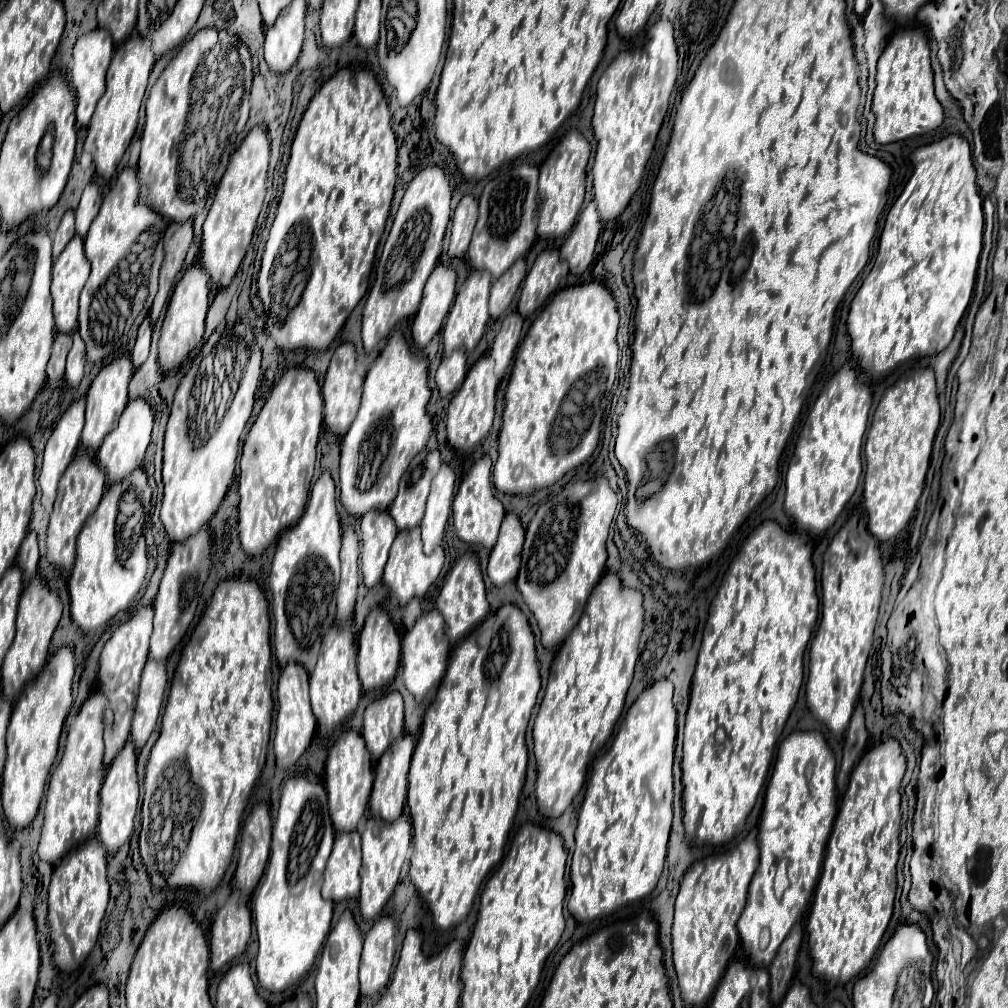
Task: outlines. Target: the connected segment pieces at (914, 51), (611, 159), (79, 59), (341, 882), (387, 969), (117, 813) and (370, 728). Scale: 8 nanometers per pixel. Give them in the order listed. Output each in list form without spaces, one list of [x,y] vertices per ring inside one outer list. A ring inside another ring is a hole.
[[[905,29],[891,37],[877,65],[877,87],[871,111],[875,113],[875,143],[887,145],[937,129],[945,115],[933,91],[929,41],[921,29]]]
[[[667,19],[657,21],[649,29],[649,41],[643,47],[639,59],[637,53],[623,51],[599,79],[593,113],[593,133],[597,137],[593,195],[603,223],[617,219],[629,205],[633,193],[639,189],[645,165],[651,157],[657,133],[669,107],[669,97],[675,81],[677,45],[673,37],[673,25]]]
[[[95,29],[95,31],[81,35],[73,47],[73,69],[71,69],[69,85],[75,89],[75,97],[77,97],[77,125],[79,127],[87,127],[97,101],[105,93],[105,73],[111,63],[111,57],[113,57],[113,39],[111,39],[111,33],[107,33],[107,29]]]
[[[357,831],[337,833],[335,845],[325,869],[323,897],[331,901],[355,899],[361,887],[361,835]]]
[[[381,917],[365,935],[361,955],[361,995],[373,997],[381,993],[389,979],[395,959],[395,921],[393,917]]]
[[[127,741],[123,747],[123,753],[115,757],[115,761],[109,765],[105,783],[101,789],[101,815],[99,815],[99,839],[105,845],[107,853],[117,853],[119,847],[131,837],[133,831],[133,817],[137,811],[137,801],[139,801],[139,783],[137,783],[137,771],[135,771],[135,761],[137,761],[137,749]]]
[[[391,691],[389,695],[375,699],[365,709],[363,721],[363,739],[371,757],[377,761],[385,749],[405,733],[403,727],[403,697],[399,691]]]

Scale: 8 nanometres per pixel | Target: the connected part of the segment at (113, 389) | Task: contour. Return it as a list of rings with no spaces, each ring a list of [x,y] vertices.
[[[119,357],[119,359],[111,361],[109,365],[105,365],[99,371],[99,375],[93,379],[93,383],[89,387],[89,393],[87,393],[87,415],[85,415],[85,429],[83,429],[83,437],[81,437],[81,445],[85,449],[99,451],[105,435],[117,427],[119,417],[129,403],[127,385],[129,385],[131,375],[133,375],[131,359],[129,357]]]

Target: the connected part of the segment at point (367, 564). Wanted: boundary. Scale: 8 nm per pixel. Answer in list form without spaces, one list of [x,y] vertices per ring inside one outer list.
[[[369,511],[361,517],[361,571],[367,587],[373,587],[381,581],[389,547],[395,537],[397,525],[387,511]]]

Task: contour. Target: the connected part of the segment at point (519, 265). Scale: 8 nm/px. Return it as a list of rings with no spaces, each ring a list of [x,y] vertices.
[[[519,259],[519,261],[515,261],[515,265],[511,265],[511,269],[507,269],[507,273],[503,273],[503,277],[499,277],[493,283],[491,299],[489,299],[489,313],[493,319],[501,317],[505,313],[505,309],[511,305],[525,275],[527,275],[525,261]]]

